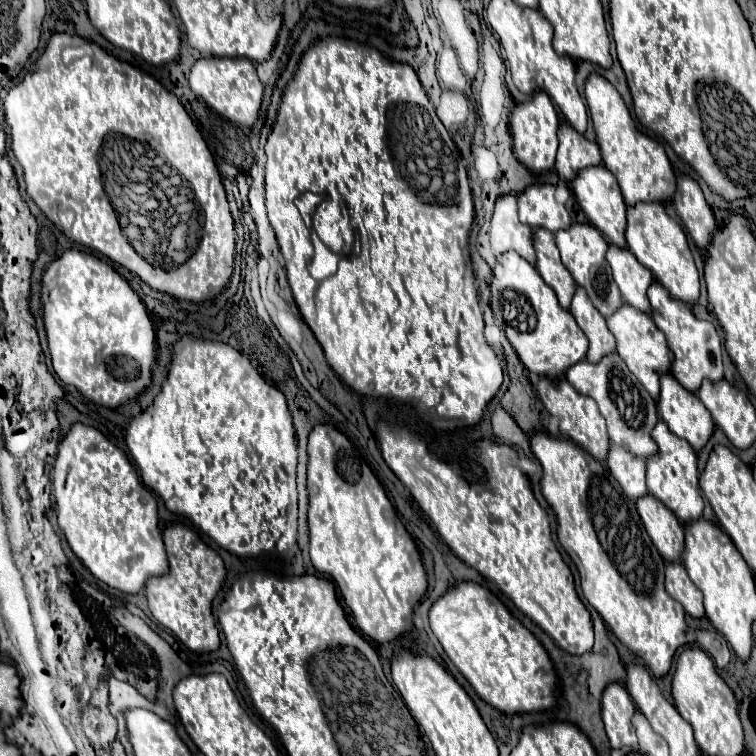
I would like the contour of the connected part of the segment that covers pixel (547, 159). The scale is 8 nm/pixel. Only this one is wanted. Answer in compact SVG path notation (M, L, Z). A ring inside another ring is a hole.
M537 92L529 102L517 104L511 112L509 128L513 136L513 152L525 168L529 168L531 172L545 172L553 168L559 145L557 136L559 116L555 112L551 98L545 92Z

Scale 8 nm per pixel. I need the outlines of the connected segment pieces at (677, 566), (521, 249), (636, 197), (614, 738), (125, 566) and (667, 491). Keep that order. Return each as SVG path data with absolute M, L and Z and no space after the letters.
M669 562L667 572L665 572L665 588L671 598L681 602L687 614L693 618L703 618L705 608L703 608L703 594L701 590L691 582L685 566L681 562Z
M505 194L497 200L491 218L491 246L495 252L515 250L527 262L535 264L535 250L531 242L533 230L519 222L517 218L517 196Z
M593 72L585 82L585 100L597 132L597 144L601 148L603 164L617 178L625 204L635 206L637 202L665 202L667 198L671 198L675 194L675 174L665 148L637 130L615 86L601 74Z
M613 682L603 692L603 724L613 748L625 744L635 744L635 730L631 718L635 714L633 698L627 694L625 686Z
M73 424L59 444L51 470L59 526L75 556L111 588L137 594L149 576L169 570L159 530L157 502L139 482L131 462L97 428Z
M657 422L653 428L653 440L659 446L655 456L647 458L647 488L649 494L659 498L681 522L693 522L703 514L703 498L699 492L699 470L697 470L697 454L687 440L677 438L669 432L665 422Z

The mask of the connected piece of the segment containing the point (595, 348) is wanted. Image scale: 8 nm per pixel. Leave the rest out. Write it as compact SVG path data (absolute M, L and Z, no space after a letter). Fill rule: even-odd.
M577 286L569 310L575 316L579 328L589 338L589 352L587 352L589 362L599 362L603 356L615 352L615 338L609 332L605 318L599 314L599 310L595 310L587 292L581 286Z

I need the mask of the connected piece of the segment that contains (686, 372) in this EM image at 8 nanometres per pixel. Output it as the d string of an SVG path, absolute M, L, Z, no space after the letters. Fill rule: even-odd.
M653 282L649 288L649 302L651 302L651 318L657 324L657 328L665 334L669 350L673 352L671 362L671 374L681 382L683 388L689 392L697 392L701 382L705 378L721 380L723 378L723 362L721 362L721 340L711 322L695 318L689 304L673 298L667 294L659 282Z

